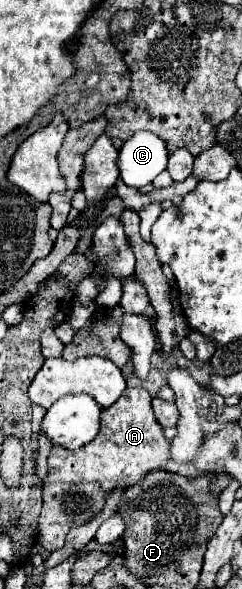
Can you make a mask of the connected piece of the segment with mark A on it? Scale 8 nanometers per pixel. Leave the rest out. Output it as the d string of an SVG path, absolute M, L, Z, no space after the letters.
M126 388L114 406L102 410L100 425L98 438L80 450L70 452L60 446L50 450L48 482L42 488L44 504L38 520L38 542L48 552L64 546L72 526L82 526L100 514L110 490L136 486L150 470L164 468L170 460L170 440L154 418L152 396L146 388Z

